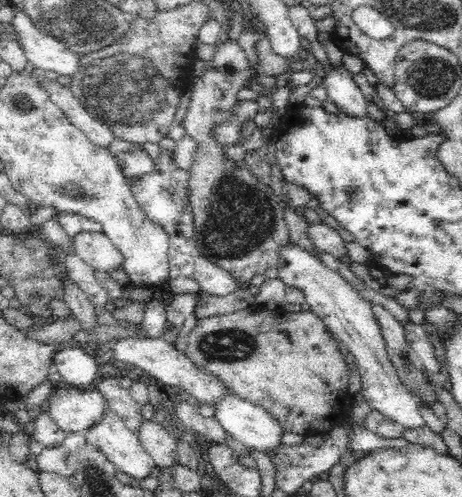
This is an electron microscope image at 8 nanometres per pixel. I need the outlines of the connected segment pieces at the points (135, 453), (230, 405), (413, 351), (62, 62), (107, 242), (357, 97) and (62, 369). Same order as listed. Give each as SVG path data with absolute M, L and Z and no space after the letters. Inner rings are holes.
M108 407L102 419L85 434L88 443L106 455L117 470L134 480L150 476L156 465L153 458L142 448L136 433L130 431L124 421Z
M233 393L224 396L224 398L220 396L220 399L214 406L214 417L218 419L218 423L222 425L229 435L248 449L254 449L268 455L268 453L274 453L279 450L279 447L283 446L283 435L285 432L282 429L282 425L265 408L242 400L242 398Z
M409 321L403 326L406 336L406 341L410 346L410 357L418 365L419 368L425 368L438 378L442 364L436 357L435 347L430 341L430 336L427 334L425 328L420 324L414 324Z
M15 8L11 23L28 62L34 64L36 70L52 70L70 77L78 72L80 55L57 39L42 34L25 12Z
M78 232L71 238L75 253L88 266L106 273L123 268L124 255L103 232Z
M344 65L332 66L326 71L322 85L327 90L327 100L334 103L339 112L351 117L368 116L366 98L356 85L354 75Z
M79 346L63 348L54 354L53 364L62 377L61 384L88 388L97 377L99 365Z

